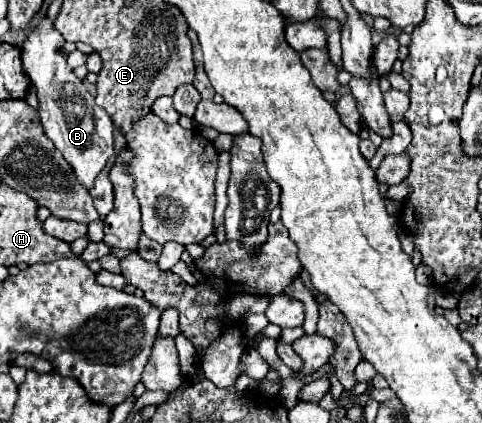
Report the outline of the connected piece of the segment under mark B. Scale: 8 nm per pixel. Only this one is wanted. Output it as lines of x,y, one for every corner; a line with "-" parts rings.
45,16
21,46
21,62
25,74
31,78
39,98
39,114
45,134
53,140
57,150
65,154
65,160
73,166
77,180
91,188
97,174
105,168
113,154
113,120
95,104
93,94
85,82
79,80
73,68
67,64
67,54
61,50
65,38
53,30
51,20

